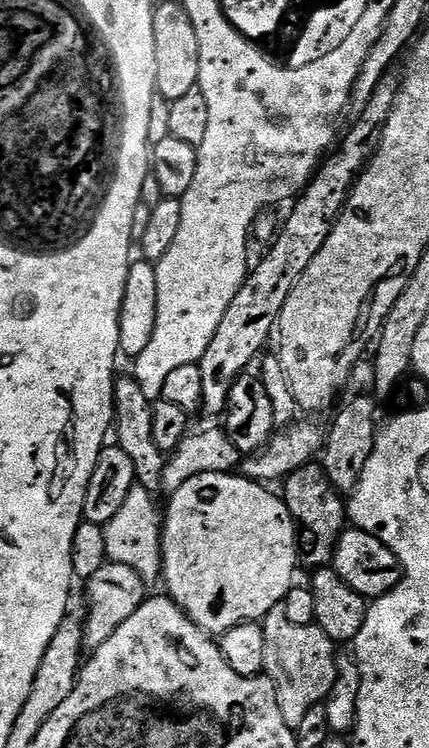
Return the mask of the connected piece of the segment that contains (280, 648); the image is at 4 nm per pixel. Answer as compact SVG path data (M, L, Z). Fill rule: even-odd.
M283 607L270 610L270 614L262 621L264 637L266 638L266 658L264 666L267 675L276 678L281 672L285 676L283 686L277 687L278 710L282 710L282 718L286 726L296 729L302 726L302 718L316 704L327 700L330 690L336 681L338 667L337 645L321 628L315 624L310 626L294 626L290 618L286 618Z

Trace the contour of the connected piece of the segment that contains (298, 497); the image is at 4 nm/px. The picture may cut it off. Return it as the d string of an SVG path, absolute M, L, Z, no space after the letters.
M309 462L294 470L283 481L282 499L298 529L298 556L308 570L332 563L340 533L346 528L346 500L330 482L323 463Z

